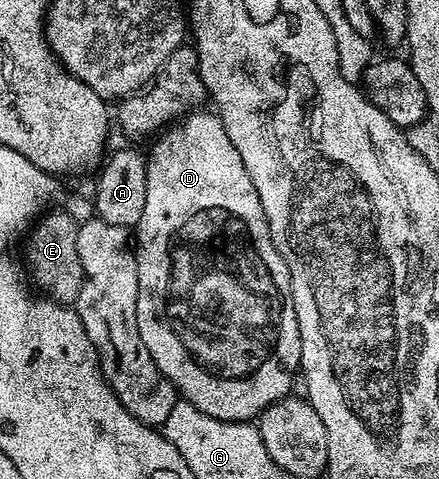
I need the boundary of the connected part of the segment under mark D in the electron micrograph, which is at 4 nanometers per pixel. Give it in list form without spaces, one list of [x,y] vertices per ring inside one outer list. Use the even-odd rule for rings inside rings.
[[[193,112],[167,127],[151,143],[152,155],[149,153],[146,158],[146,208],[142,208],[142,220],[134,227],[138,264],[138,336],[142,336],[146,352],[150,352],[154,364],[158,364],[162,376],[175,384],[177,395],[183,401],[194,404],[198,412],[206,412],[206,416],[214,416],[216,420],[251,423],[259,419],[260,413],[270,404],[289,397],[294,368],[300,365],[298,316],[294,312],[290,272],[286,268],[286,260],[282,260],[278,248],[274,248],[268,221],[262,212],[262,200],[258,200],[258,188],[254,188],[250,172],[246,172],[246,164],[242,164],[242,156],[238,156],[238,148],[234,148],[230,136],[226,136],[226,128],[222,128],[220,119],[212,112],[200,113],[204,112]]]

